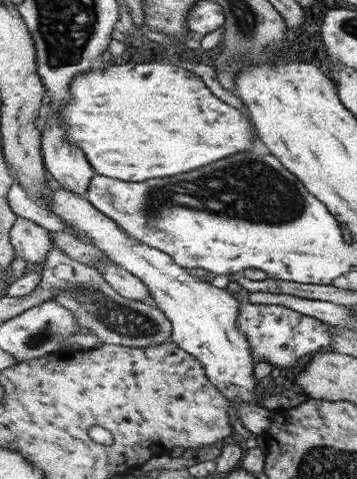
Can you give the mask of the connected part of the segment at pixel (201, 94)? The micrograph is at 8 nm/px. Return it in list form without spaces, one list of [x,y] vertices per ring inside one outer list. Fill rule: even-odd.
[[[132,60],[125,65],[104,64],[101,70],[77,76],[71,93],[71,102],[53,117],[59,117],[63,128],[69,127],[71,141],[81,145],[96,171],[107,177],[135,183],[155,177],[173,177],[239,151],[249,151],[253,145],[247,117],[217,99],[197,75],[173,65]]]

